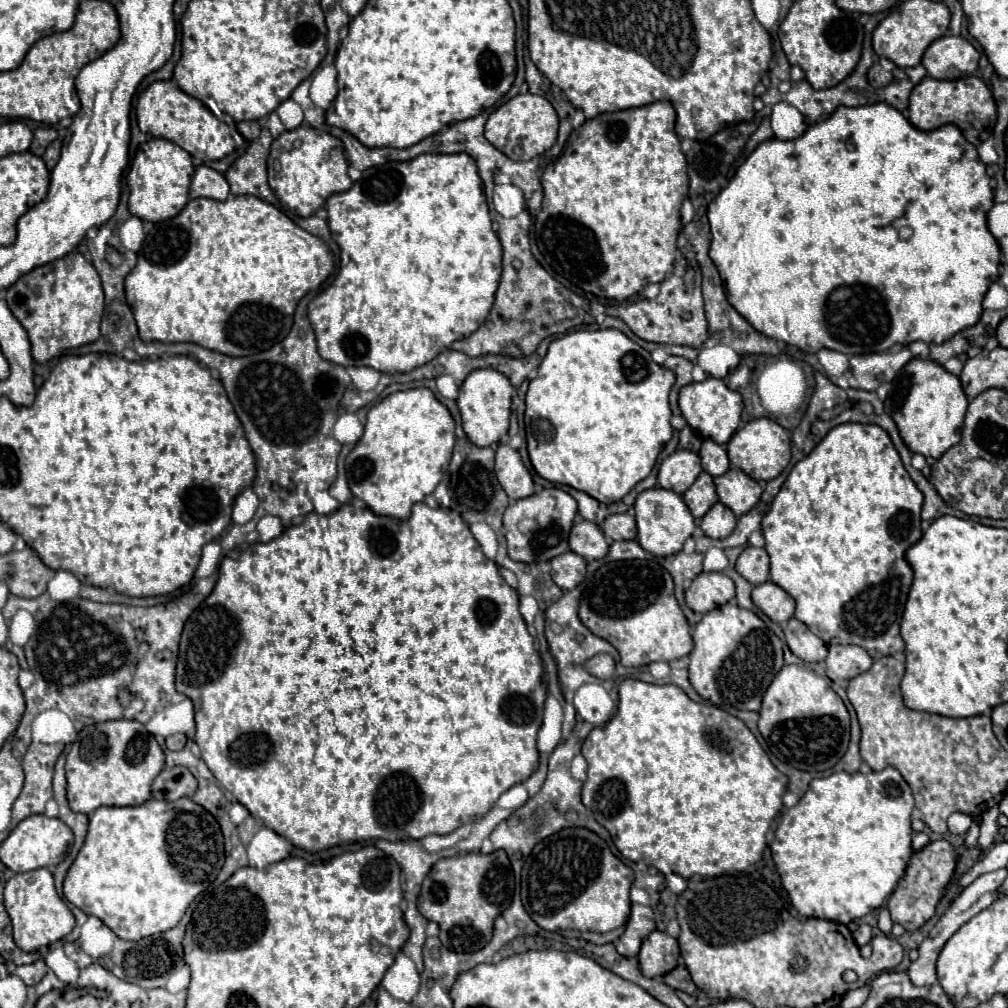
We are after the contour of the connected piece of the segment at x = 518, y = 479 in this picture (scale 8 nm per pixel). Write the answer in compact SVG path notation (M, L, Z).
M500 443L496 449L496 475L506 495L510 495L512 503L534 493L530 471L524 467L518 451L508 443Z

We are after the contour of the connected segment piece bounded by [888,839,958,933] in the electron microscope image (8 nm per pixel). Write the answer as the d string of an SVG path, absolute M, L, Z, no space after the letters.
M938 839L928 843L922 851L916 851L908 863L904 879L898 883L896 891L888 899L888 909L894 923L900 923L906 931L920 929L926 921L936 915L936 907L946 893L946 885L950 883L954 869L956 869L958 853L954 851L952 843L946 839Z

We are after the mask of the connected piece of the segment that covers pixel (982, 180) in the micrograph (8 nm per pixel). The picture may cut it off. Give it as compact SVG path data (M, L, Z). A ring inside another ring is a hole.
M886 103L840 107L826 121L810 125L808 131L798 139L768 139L760 143L738 167L734 179L708 205L708 221L712 227L710 259L724 281L730 305L742 317L746 317L756 331L766 337L796 345L806 353L816 353L826 347L846 355L864 355L888 351L896 343L944 343L958 331L978 323L982 315L982 299L988 287L998 279L1000 247L986 225L986 213L994 205L992 197L986 165L980 161L976 147L964 139L956 125L920 131L910 125L898 109Z

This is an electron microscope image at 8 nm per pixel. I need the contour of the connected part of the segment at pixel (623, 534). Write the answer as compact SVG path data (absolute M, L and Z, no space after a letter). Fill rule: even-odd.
M618 513L618 515L606 517L606 521L600 525L600 529L604 531L604 535L610 541L636 539L636 521L634 521L634 515L630 515L630 513Z

